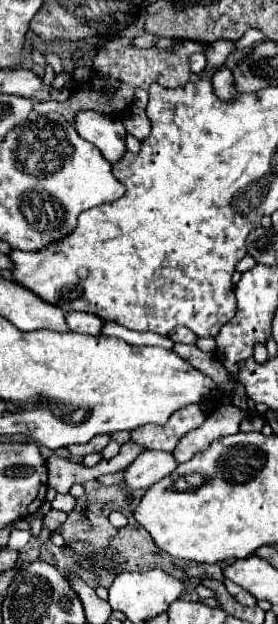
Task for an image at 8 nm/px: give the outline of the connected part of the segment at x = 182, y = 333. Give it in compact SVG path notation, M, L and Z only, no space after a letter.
M176 326L172 332L170 332L170 338L174 342L182 342L182 344L194 344L196 342L196 336L186 328L186 326Z

